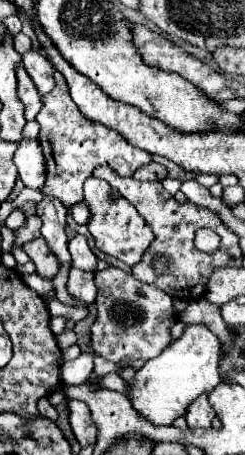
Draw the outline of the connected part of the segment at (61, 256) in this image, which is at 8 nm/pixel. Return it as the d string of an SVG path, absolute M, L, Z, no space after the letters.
M51 196L43 198L37 204L37 216L43 220L41 234L43 234L45 242L49 244L49 248L53 250L53 254L61 266L71 264L71 256L67 250L67 234L65 234L67 212L69 210L57 198L51 198Z

